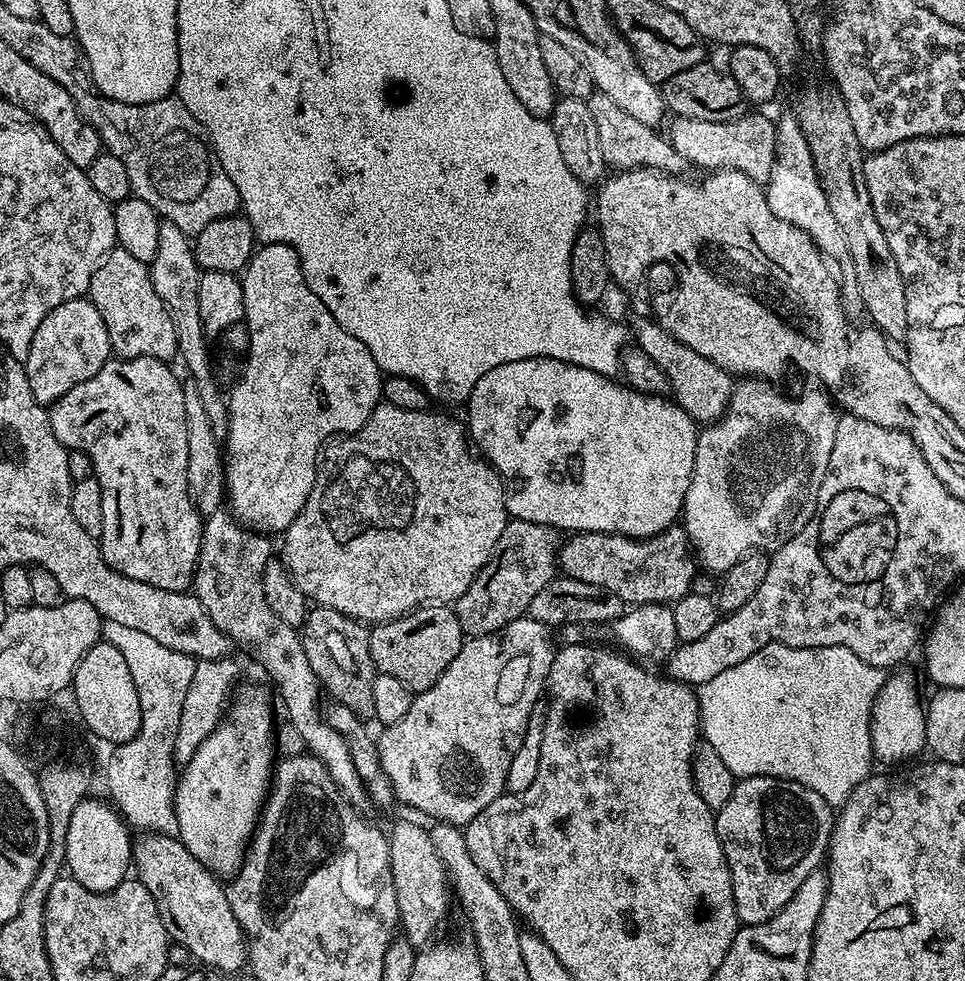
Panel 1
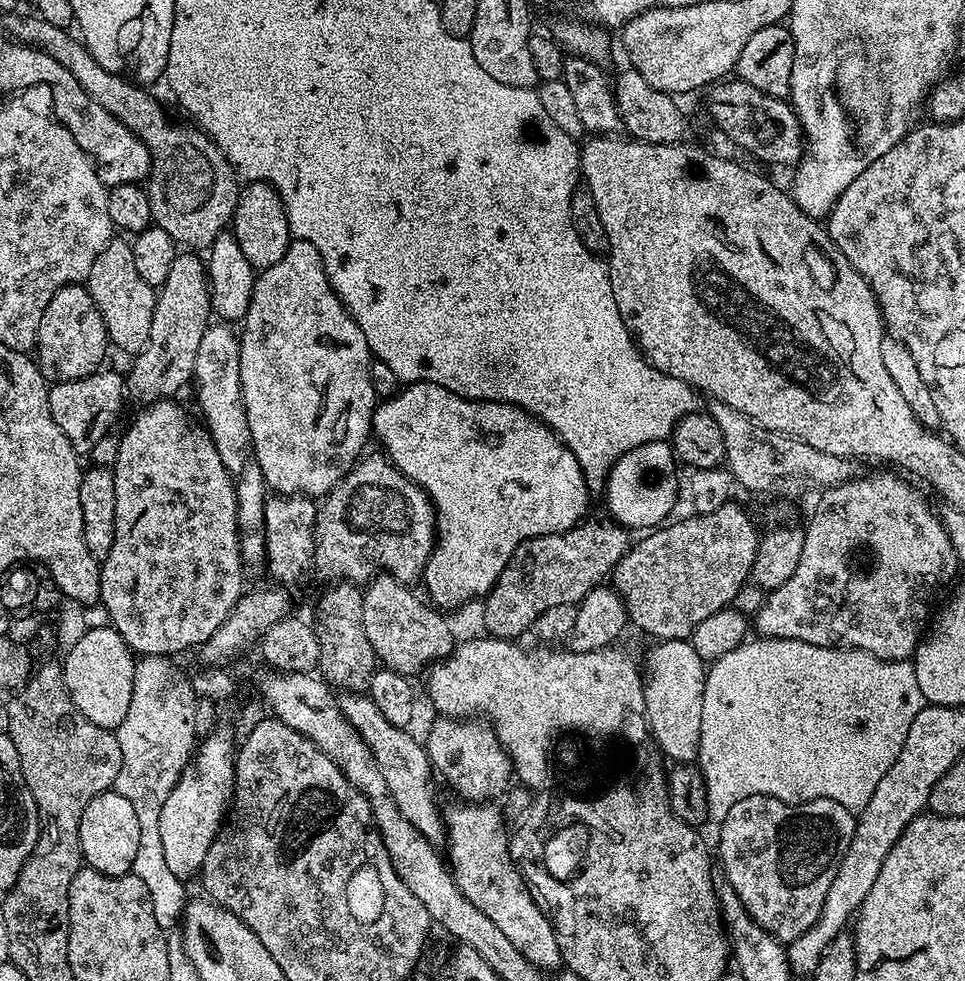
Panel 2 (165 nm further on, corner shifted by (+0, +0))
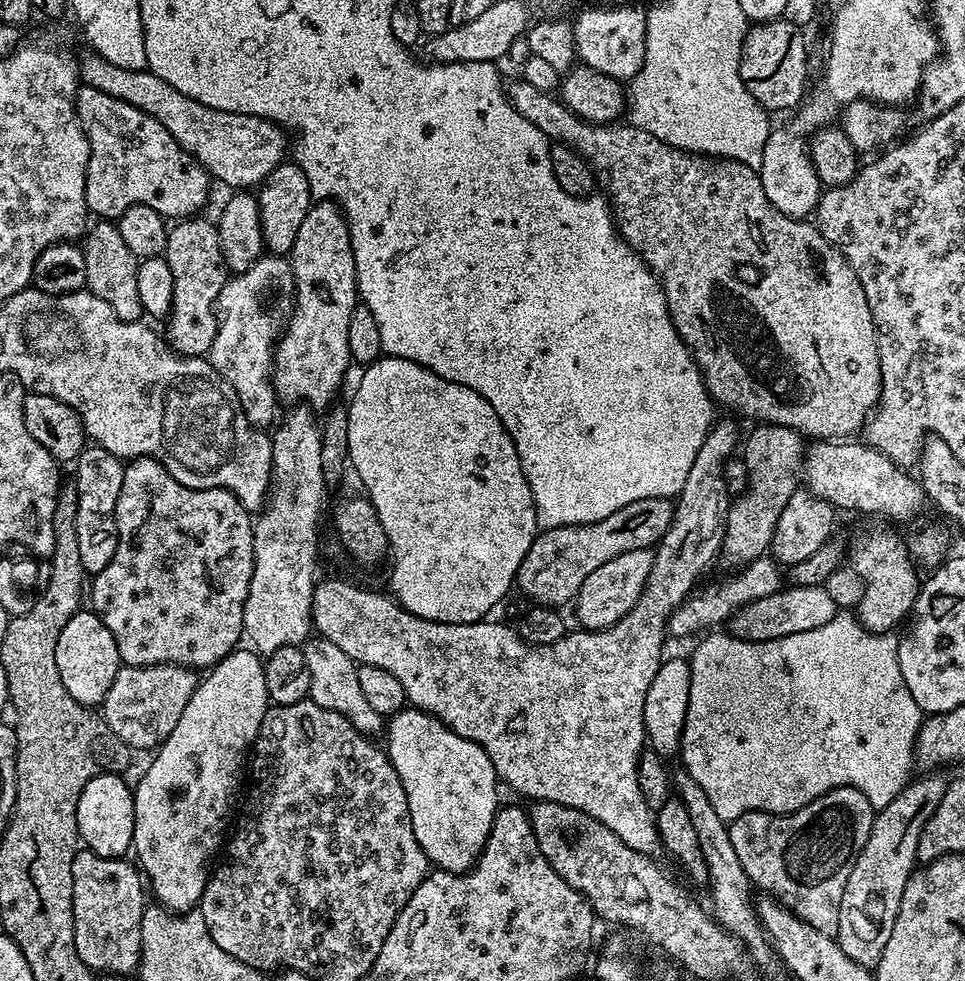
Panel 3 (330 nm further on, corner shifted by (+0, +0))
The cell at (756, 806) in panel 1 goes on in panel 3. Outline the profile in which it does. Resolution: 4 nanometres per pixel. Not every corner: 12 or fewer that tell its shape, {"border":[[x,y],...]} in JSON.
{"border":[[835,788],[728,824],[748,879],[835,936],[874,809]]}

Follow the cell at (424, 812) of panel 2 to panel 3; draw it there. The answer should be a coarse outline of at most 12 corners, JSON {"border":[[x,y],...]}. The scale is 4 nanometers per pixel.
{"border":[[334,642],[302,645],[308,695],[365,736],[383,733],[358,683],[358,665]]}

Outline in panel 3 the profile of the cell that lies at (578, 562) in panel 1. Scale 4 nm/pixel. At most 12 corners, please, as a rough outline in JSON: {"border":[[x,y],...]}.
{"border":[[757,423],[742,444],[748,491],[728,505],[723,559],[771,549],[798,491],[799,432]]}

